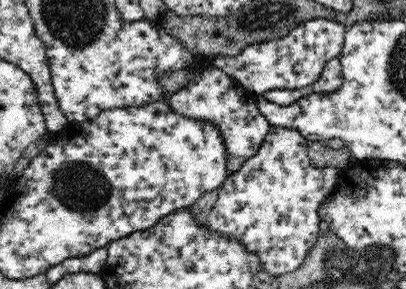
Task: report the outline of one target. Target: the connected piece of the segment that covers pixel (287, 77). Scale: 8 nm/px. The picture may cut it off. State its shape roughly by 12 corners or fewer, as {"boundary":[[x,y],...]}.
{"boundary":[[311,19],[213,56],[257,95],[304,89],[340,55],[346,26]]}

